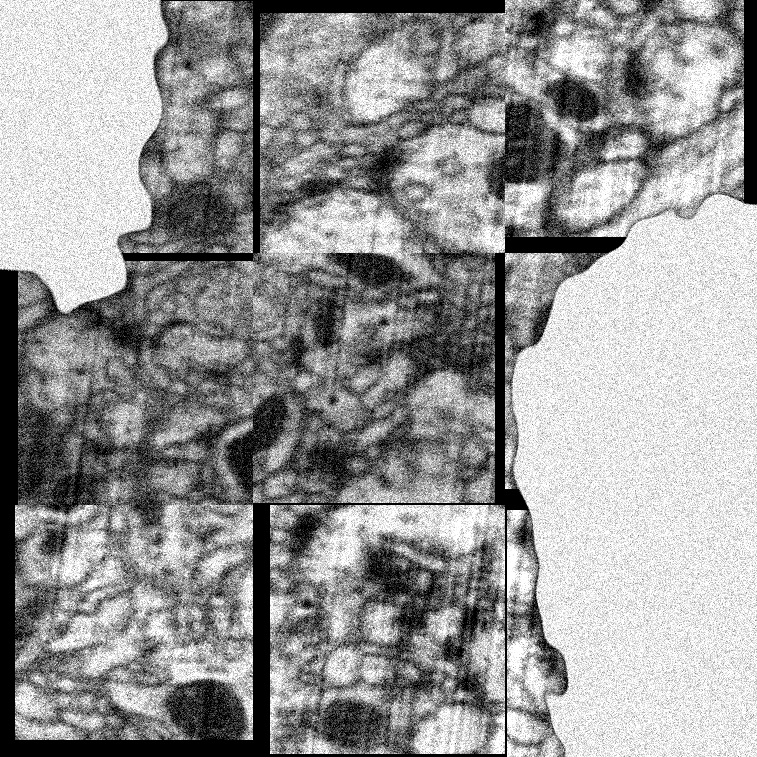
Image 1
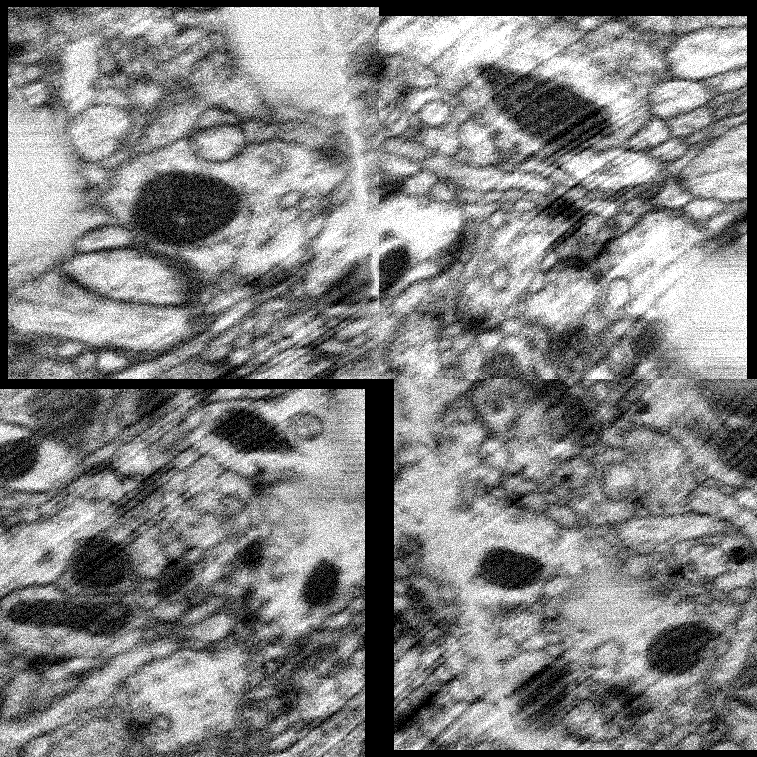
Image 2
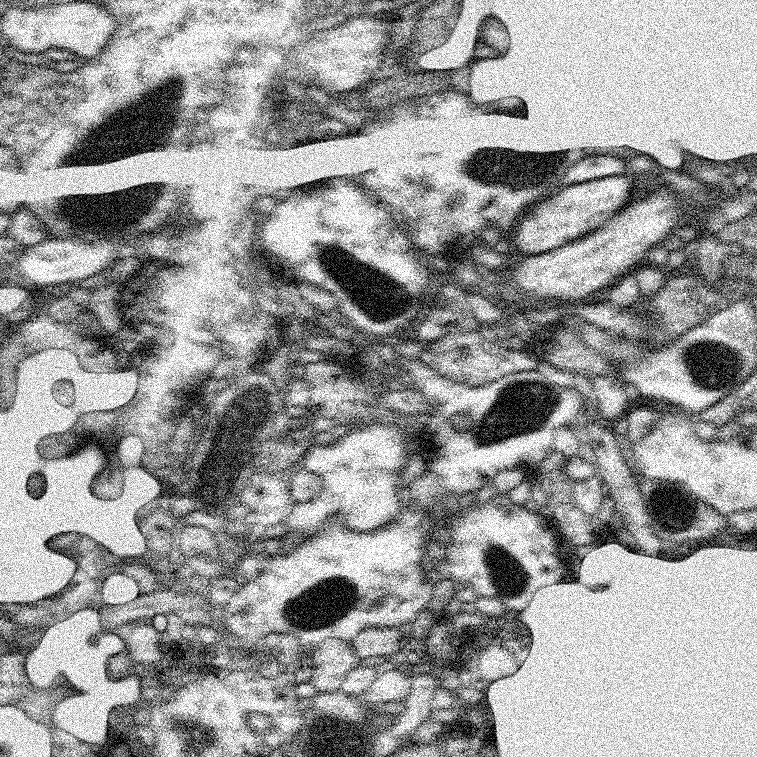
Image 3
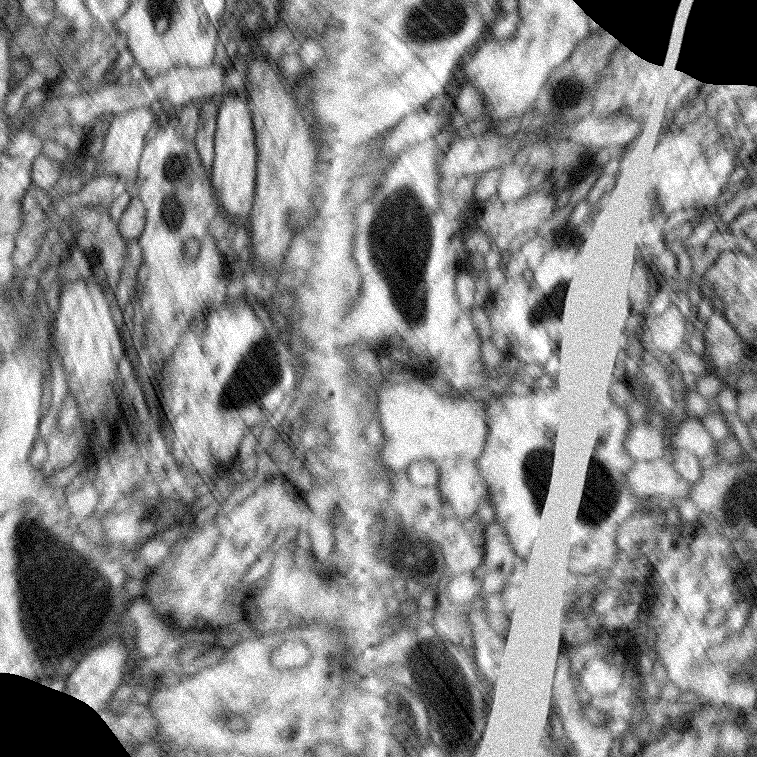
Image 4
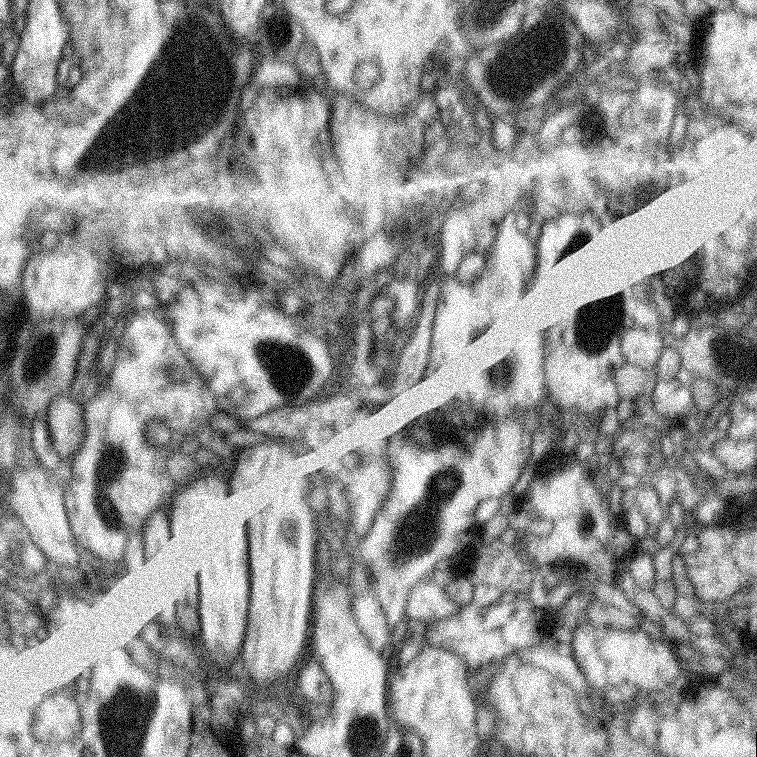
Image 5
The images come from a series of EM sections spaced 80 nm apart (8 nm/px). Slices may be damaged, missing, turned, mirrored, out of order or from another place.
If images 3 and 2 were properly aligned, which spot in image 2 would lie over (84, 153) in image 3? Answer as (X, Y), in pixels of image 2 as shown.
(591, 106)

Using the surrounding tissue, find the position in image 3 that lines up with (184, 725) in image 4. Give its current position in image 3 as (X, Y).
(14, 343)

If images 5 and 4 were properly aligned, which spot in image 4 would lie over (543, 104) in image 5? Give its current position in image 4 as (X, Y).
(461, 646)

